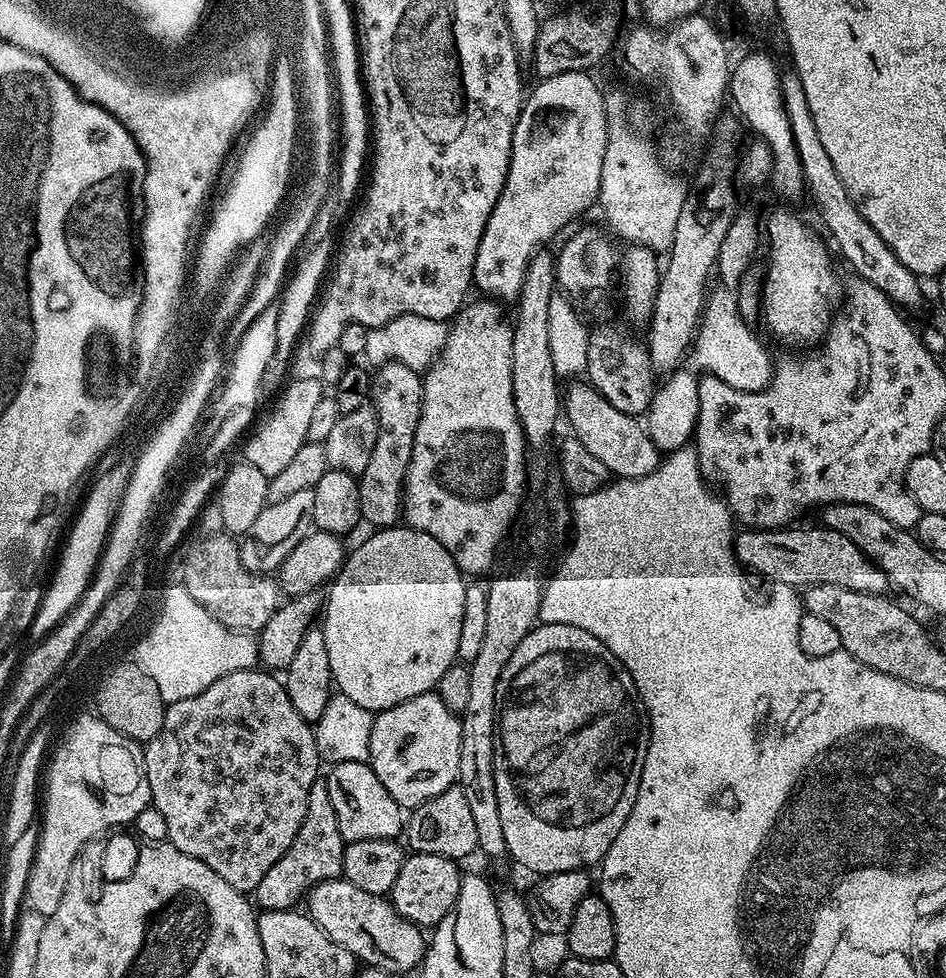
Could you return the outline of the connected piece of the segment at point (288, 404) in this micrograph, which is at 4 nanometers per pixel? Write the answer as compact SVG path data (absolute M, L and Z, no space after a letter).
M315 375L312 376L304 376L301 380L289 379L283 385L279 395L275 397L277 400L272 413L260 425L259 423L255 425L256 433L248 441L247 439L243 441L243 444L245 443L243 459L248 460L250 466L258 466L262 474L270 477L280 473L294 459L294 454L298 454L298 450L302 450L304 443L308 442L307 431L310 417L317 408L318 400L326 394L325 385Z

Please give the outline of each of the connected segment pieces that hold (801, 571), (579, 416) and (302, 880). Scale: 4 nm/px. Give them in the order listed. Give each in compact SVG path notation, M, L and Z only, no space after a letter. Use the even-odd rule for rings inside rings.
M789 526L787 528L762 528L759 530L740 530L735 533L732 549L741 569L753 568L760 576L765 576L772 584L789 584L791 588L803 590L812 587L813 584L829 584L830 586L842 586L846 590L858 590L862 594L876 594L883 596L889 591L890 585L886 574L873 560L846 534L842 534L833 528L817 526L817 528L796 528L800 526Z
M572 382L562 396L562 416L576 437L613 477L633 480L653 472L661 462L662 452L656 448L647 427L637 417L614 410L606 398L587 382ZM640 423L640 424L639 424Z
M318 778L314 786L310 786L310 798L306 801L306 818L302 818L302 826L298 826L298 834L290 850L286 850L286 854L282 854L282 858L278 858L274 866L270 866L266 878L258 882L254 893L255 903L265 912L287 912L295 909L299 905L296 903L299 900L301 903L313 886L327 880L335 880L341 875L345 843L338 830L338 814L334 814L334 805L330 803L328 781Z

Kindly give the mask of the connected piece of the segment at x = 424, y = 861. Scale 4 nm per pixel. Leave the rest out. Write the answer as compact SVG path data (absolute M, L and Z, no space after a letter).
M417 852L409 855L404 861L402 870L398 870L398 878L394 878L394 886L390 893L396 913L411 924L417 924L422 930L435 929L458 898L462 875L460 867L457 861L438 854Z

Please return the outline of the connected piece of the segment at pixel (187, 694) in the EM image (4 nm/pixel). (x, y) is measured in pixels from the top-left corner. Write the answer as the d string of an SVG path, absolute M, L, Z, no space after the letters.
M176 582L173 588L164 592L164 602L161 601L156 625L152 637L144 640L140 647L140 668L158 682L158 694L162 694L165 705L178 702L182 698L194 698L194 694L202 694L218 678L226 678L226 674L234 674L238 670L256 668L258 664L258 640L255 635L246 632L235 632L222 622L218 622L205 608L198 606L194 598L184 588L183 583Z

